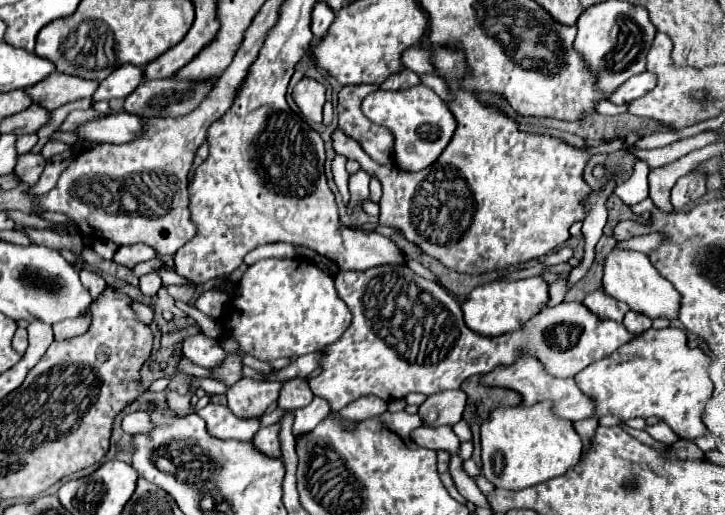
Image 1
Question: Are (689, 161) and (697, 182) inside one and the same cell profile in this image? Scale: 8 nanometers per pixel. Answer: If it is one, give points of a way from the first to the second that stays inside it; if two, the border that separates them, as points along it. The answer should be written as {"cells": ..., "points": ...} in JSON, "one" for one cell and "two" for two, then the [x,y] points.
{"cells":"two","points":[[674,210],[670,200],[671,189],[679,180],[679,177],[693,169]]}

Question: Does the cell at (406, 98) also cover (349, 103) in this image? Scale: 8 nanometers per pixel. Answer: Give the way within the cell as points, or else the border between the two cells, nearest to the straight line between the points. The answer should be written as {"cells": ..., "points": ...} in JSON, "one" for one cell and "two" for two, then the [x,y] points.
{"cells":"two","points":[[380,88],[369,93],[369,96],[363,99],[360,108],[373,123],[386,127],[393,134],[393,161]]}

